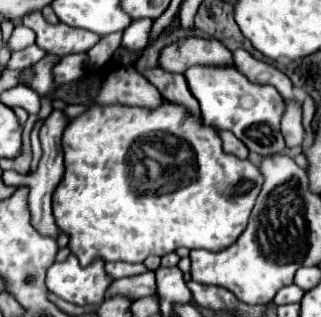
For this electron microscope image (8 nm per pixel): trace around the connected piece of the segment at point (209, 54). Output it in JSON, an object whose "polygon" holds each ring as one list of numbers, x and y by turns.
{"polygon":[[184,37,160,51,158,63,172,73,184,73,192,65,232,65,232,53,216,39]]}

